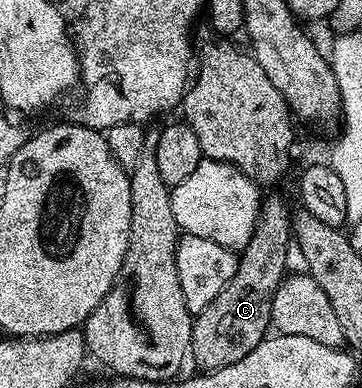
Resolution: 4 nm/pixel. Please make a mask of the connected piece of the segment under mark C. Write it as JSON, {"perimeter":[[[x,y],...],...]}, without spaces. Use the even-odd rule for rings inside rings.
{"perimeter":[[[268,194],[263,196],[258,221],[254,225],[254,233],[248,244],[239,252],[238,269],[234,273],[234,277],[230,277],[226,289],[222,289],[222,293],[218,293],[218,297],[214,297],[214,301],[210,301],[210,305],[206,305],[206,309],[195,312],[192,321],[190,355],[193,360],[196,358],[196,363],[200,366],[197,368],[215,369],[234,365],[234,361],[242,361],[242,357],[246,357],[246,353],[250,353],[250,349],[254,349],[254,345],[258,345],[269,334],[272,327],[274,293],[289,270],[288,252],[294,243],[292,217],[293,212],[288,211],[288,203],[282,196]]]}

